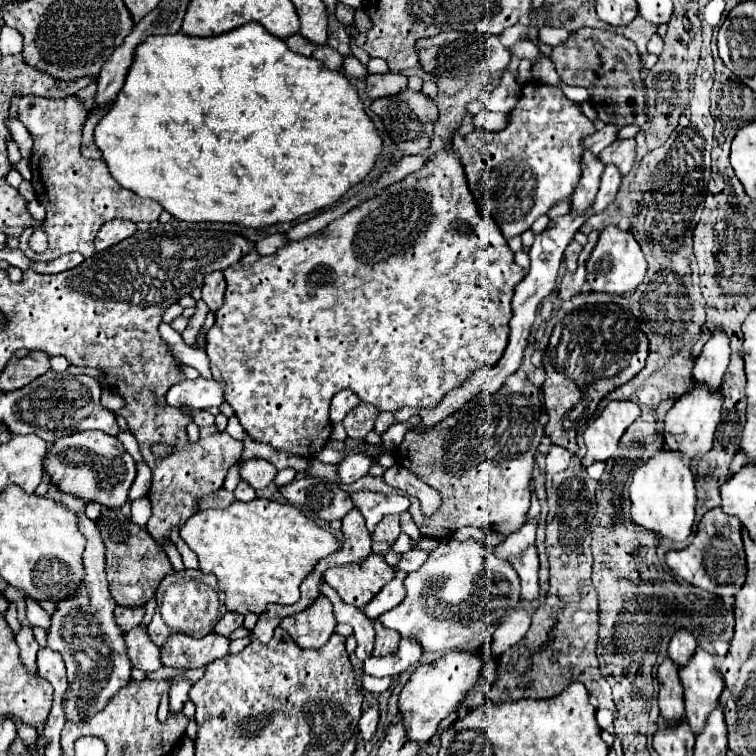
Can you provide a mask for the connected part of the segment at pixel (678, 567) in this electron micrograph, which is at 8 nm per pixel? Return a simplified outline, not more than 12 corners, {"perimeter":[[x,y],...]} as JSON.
{"perimeter":[[716,507],[692,545],[670,551],[680,579],[718,597],[744,585],[740,521]]}

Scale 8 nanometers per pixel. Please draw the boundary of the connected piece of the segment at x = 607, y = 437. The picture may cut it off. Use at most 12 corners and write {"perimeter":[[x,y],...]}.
{"perimeter":[[610,401],[584,429],[586,459],[608,461],[640,417],[630,401]]}

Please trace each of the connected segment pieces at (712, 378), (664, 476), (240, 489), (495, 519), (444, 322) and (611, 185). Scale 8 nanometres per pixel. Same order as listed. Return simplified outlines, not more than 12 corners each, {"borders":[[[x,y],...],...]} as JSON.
{"borders":[[[716,331],[696,359],[692,379],[718,391],[730,361],[728,337]],[[660,449],[630,485],[632,521],[686,541],[694,525],[694,475]],[[240,481],[234,489],[238,501],[252,501],[256,491]],[[512,375],[396,463],[442,495],[422,537],[524,525],[544,435],[540,389]],[[446,147],[252,265],[206,337],[250,439],[434,407],[524,279]],[[608,165],[594,201],[600,213],[614,201],[620,187],[620,169]]]}

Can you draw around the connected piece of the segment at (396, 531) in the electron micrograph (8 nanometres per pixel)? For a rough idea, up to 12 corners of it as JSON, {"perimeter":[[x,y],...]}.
{"perimeter":[[386,515],[372,539],[394,545],[400,535],[400,517]]}

